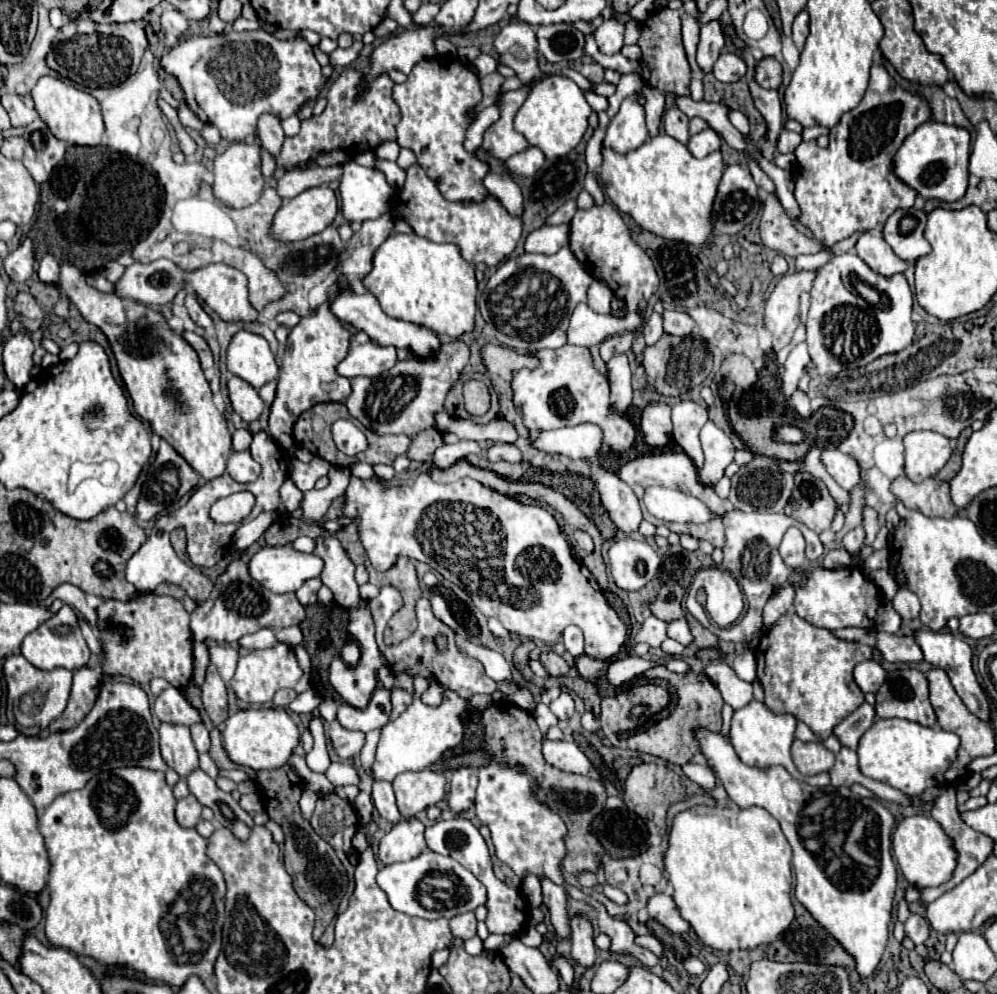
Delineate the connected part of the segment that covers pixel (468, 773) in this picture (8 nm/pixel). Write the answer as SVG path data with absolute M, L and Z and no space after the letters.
M462 767L454 771L450 781L450 795L448 795L448 807L454 815L460 815L462 811L470 809L470 805L474 803L476 785L478 785L476 769Z

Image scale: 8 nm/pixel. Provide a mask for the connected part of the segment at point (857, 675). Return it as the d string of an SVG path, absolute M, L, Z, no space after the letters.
M862 661L854 667L854 679L858 683L858 687L864 693L876 693L878 687L884 683L886 673L882 669L880 663L876 661Z

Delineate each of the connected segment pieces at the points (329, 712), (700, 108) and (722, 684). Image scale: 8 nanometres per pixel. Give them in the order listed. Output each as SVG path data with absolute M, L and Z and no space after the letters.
M328 699L328 701L322 701L322 705L320 705L318 709L320 709L320 717L322 717L322 719L326 719L326 721L330 723L330 721L334 721L334 719L336 719L338 703L336 703L336 701L332 701L332 699Z
M678 97L676 99L678 109L686 117L702 117L732 149L744 151L744 139L738 133L738 129L728 119L728 107L724 103L708 103L708 101L692 101L690 97Z
M712 661L706 667L706 675L722 693L722 699L732 705L732 709L740 709L752 701L752 683L740 681L734 669L724 661Z

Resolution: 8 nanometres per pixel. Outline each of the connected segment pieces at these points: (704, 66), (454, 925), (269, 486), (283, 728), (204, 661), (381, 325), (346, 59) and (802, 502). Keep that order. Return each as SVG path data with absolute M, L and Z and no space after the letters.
M710 21L710 23L702 25L696 61L704 73L712 71L712 67L720 55L720 49L724 47L724 41L726 41L726 37L724 37L722 25L718 21Z
M468 911L468 913L460 913L460 915L452 917L450 929L452 929L454 937L460 937L464 941L474 937L476 935L476 915L472 911Z
M266 431L254 433L254 441L250 445L252 457L262 465L262 473L256 479L256 489L246 489L256 497L256 505L252 513L242 521L251 521L262 511L274 511L280 505L278 485L288 477L288 463L284 459L284 453L274 443L274 439Z
M246 707L238 713L230 715L224 721L222 743L228 757L242 767L250 767L254 771L272 771L288 763L294 747L298 745L300 733L296 723L284 709L278 707Z
M194 643L194 677L192 677L192 683L196 683L196 685L204 683L208 663L210 663L208 647L204 643Z
M344 289L332 303L332 313L342 321L342 323L348 323L348 325L354 325L356 329L364 331L370 335L370 339L374 343L380 343L380 345L392 345L396 349L410 349L414 355L418 357L432 357L432 349L436 349L436 345L440 345L440 339L436 337L434 331L426 329L426 327L420 327L420 325L412 325L408 321L400 321L400 319L392 319L388 317L376 297L372 297L370 293L364 293L364 295L358 295L354 293L352 289Z
M362 39L354 41L354 45L352 45L350 49L334 49L332 53L328 53L330 65L334 65L334 67L336 67L336 65L342 65L342 67L350 65L350 63L358 57L360 49L362 49Z
M796 473L796 485L786 505L786 515L804 523L808 529L822 533L830 529L836 503L826 485L810 473Z

